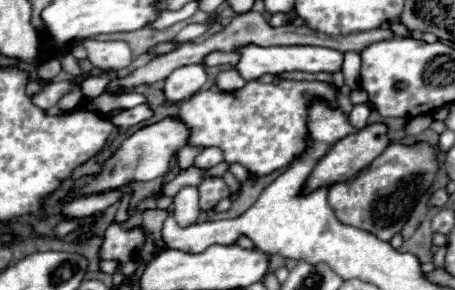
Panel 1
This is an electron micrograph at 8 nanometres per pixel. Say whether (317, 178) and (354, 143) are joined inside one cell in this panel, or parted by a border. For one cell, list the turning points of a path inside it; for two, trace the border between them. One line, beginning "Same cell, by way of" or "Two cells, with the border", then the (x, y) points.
Same cell, by way of (334, 158)

